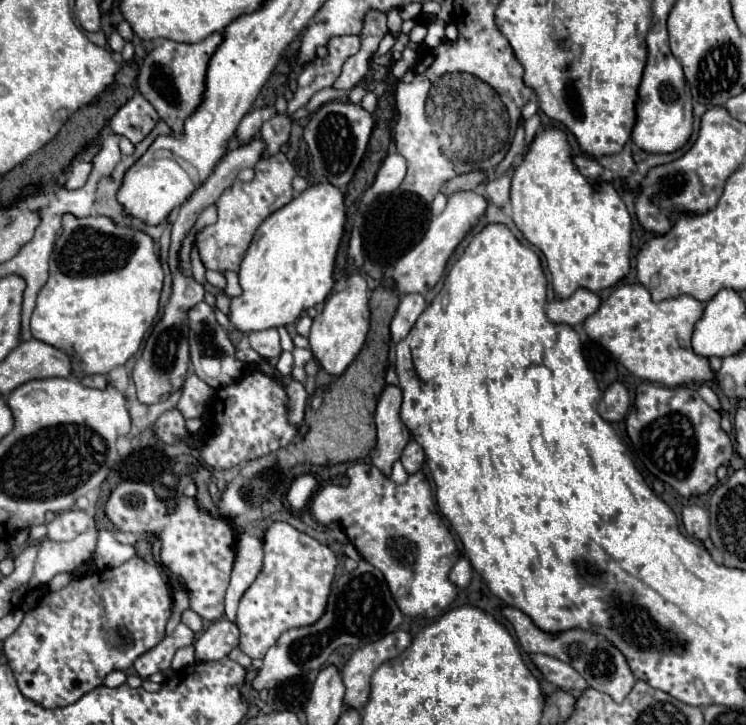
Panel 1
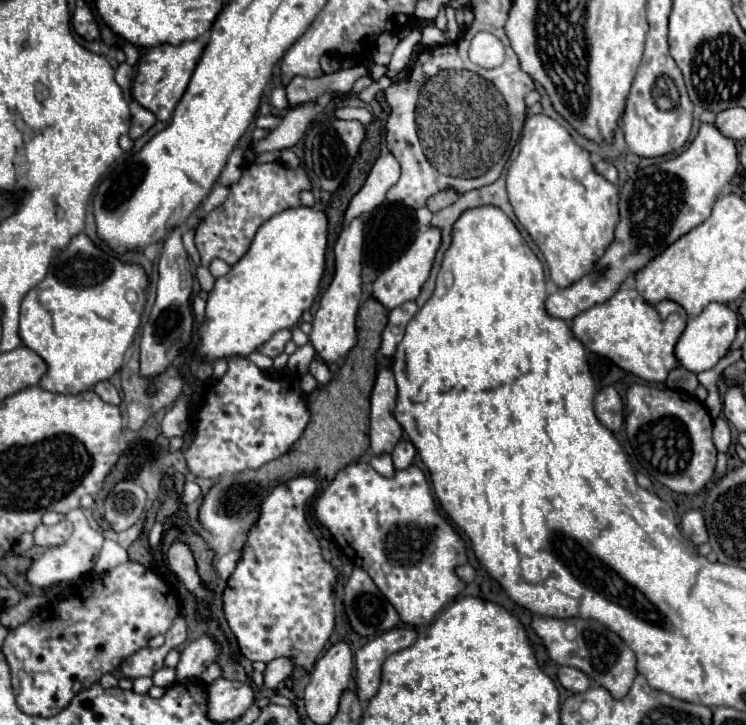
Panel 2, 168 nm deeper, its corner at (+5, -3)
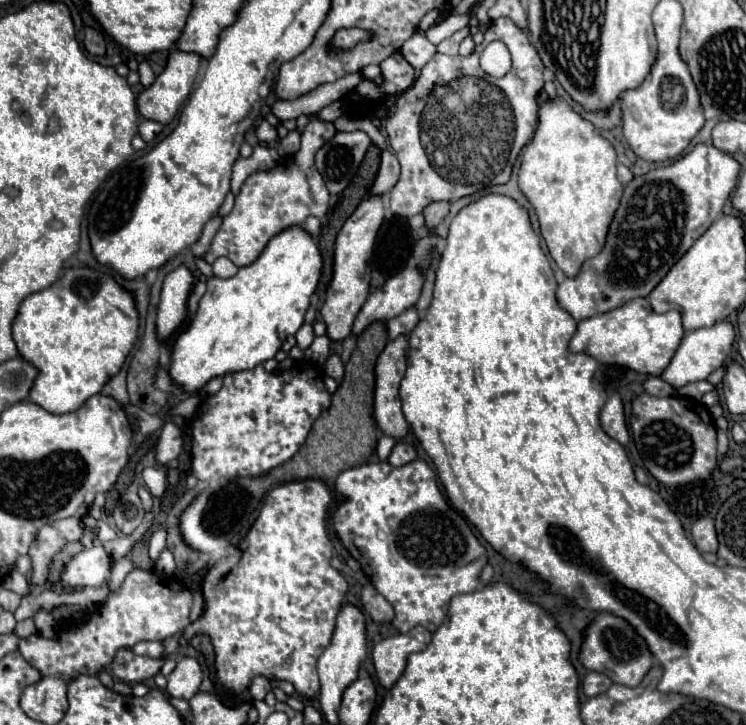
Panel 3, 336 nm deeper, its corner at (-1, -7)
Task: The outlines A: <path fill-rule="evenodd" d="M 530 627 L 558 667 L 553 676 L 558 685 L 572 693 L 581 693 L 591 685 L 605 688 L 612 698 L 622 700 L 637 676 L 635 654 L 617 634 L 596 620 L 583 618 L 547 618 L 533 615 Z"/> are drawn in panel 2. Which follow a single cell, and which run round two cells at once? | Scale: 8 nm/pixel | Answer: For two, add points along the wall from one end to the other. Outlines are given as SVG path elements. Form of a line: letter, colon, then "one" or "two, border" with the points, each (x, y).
A: two, border (559, 666), (569, 665), (577, 667), (592, 683)

